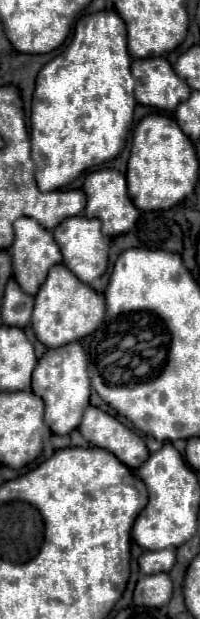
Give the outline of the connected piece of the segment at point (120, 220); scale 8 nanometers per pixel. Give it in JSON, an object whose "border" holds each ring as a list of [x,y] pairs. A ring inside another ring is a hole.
{"border":[[[97,169],[91,171],[85,177],[83,183],[83,191],[87,195],[87,207],[85,207],[85,217],[95,217],[103,223],[103,235],[115,237],[115,235],[123,235],[129,229],[133,229],[137,217],[139,217],[139,209],[131,203],[129,195],[127,195],[127,181],[123,173],[119,173],[117,169]]]}

